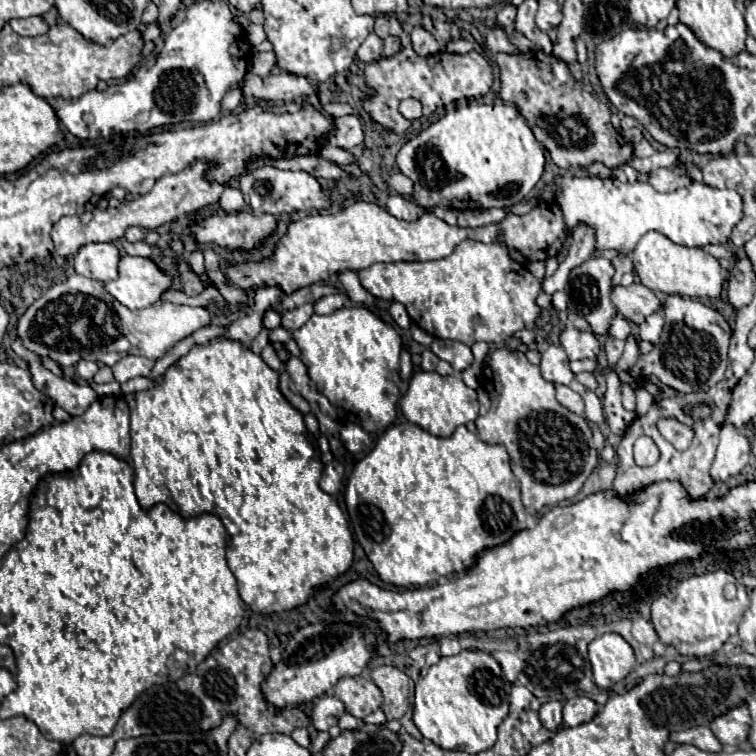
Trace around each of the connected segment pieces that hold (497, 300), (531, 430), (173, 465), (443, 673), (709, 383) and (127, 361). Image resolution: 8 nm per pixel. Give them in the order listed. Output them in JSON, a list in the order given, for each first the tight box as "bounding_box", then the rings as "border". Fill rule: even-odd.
[{"bounding_box":[358,240,540,346],"border":[[[464,240],[442,260],[372,264],[358,274],[360,284],[376,298],[404,304],[408,316],[424,332],[468,346],[478,340],[500,344],[518,330],[534,328],[540,316],[536,306],[540,280],[514,262],[500,244]]]},{"bounding_box":[476,348,598,516],"border":[[[500,348],[488,356],[488,362],[484,364],[484,390],[490,396],[490,410],[484,416],[476,418],[478,438],[486,444],[502,444],[512,462],[512,472],[522,484],[522,504],[530,516],[538,516],[544,508],[556,506],[562,500],[574,498],[584,480],[592,474],[592,470],[598,464],[598,452],[592,440],[592,430],[588,422],[568,412],[558,400],[554,398],[554,386],[546,382],[540,374],[540,368],[530,364],[522,352],[512,352],[506,348]]]},{"bounding_box":[126,338,352,614],"border":[[[214,338],[208,344],[192,348],[186,356],[182,356],[176,366],[170,366],[164,374],[164,382],[144,390],[136,392],[132,396],[126,396],[130,404],[130,438],[132,438],[132,466],[134,466],[134,490],[140,506],[144,510],[150,510],[156,504],[166,504],[172,512],[178,512],[182,518],[194,518],[200,514],[214,514],[222,520],[228,536],[226,558],[232,574],[238,580],[238,592],[244,604],[252,608],[256,614],[270,614],[270,612],[284,612],[294,610],[302,604],[306,604],[320,588],[324,588],[328,582],[342,576],[352,566],[352,534],[348,528],[346,514],[340,510],[338,502],[320,490],[318,482],[322,476],[324,464],[320,462],[320,450],[314,440],[314,436],[306,430],[302,414],[292,408],[286,398],[278,390],[278,374],[252,350],[244,348],[240,342],[228,340],[228,338]]]},{"bounding_box":[414,650,508,754],"border":[[[462,650],[456,656],[440,658],[438,664],[430,666],[428,674],[416,682],[414,700],[414,724],[424,738],[432,740],[444,750],[460,750],[468,754],[478,754],[488,750],[496,742],[496,730],[500,722],[508,716],[508,682],[502,676],[500,664],[488,652]]]},{"bounding_box":[630,296,732,394],"border":[[[666,296],[664,320],[666,324],[660,342],[652,348],[650,354],[640,354],[638,362],[630,368],[630,374],[656,376],[662,384],[672,386],[682,394],[716,386],[724,378],[724,370],[728,364],[728,344],[732,336],[732,330],[724,316],[698,300]]]},{"bounding_box":[112,356,154,382],"border":[[[128,356],[116,362],[112,366],[112,372],[114,372],[116,382],[126,382],[136,376],[150,376],[152,368],[154,368],[154,360],[148,360],[144,356]]]}]

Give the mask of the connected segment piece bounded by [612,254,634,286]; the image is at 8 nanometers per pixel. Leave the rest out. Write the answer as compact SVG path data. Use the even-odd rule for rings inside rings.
M618 254L618 256L612 260L612 266L616 268L616 274L614 274L614 278L612 278L612 284L614 284L614 286L620 284L622 274L634 272L634 266L632 266L632 260L630 260L628 254Z

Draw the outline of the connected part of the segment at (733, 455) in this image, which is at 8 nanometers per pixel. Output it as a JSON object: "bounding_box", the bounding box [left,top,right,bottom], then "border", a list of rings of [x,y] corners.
{"bounding_box":[710,424,750,482],"border":[[[726,424],[720,432],[720,444],[710,468],[710,476],[714,482],[722,482],[724,478],[736,476],[750,460],[750,442],[744,434],[740,434],[734,426]]]}

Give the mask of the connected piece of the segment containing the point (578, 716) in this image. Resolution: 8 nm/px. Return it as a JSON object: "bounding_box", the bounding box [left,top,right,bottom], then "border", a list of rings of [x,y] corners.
{"bounding_box":[562,696,598,726],"border":[[[576,696],[572,700],[566,700],[564,710],[562,710],[562,718],[564,718],[564,726],[578,726],[584,722],[590,722],[594,716],[598,714],[598,706],[594,700],[586,698],[586,696]]]}

